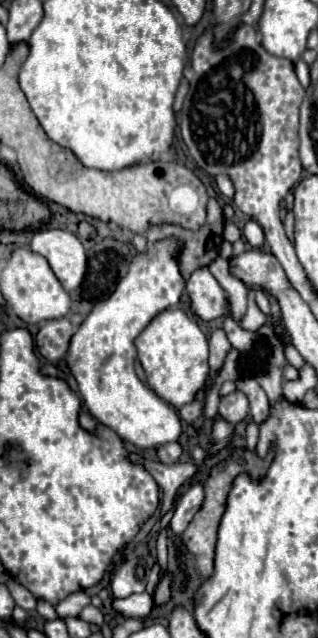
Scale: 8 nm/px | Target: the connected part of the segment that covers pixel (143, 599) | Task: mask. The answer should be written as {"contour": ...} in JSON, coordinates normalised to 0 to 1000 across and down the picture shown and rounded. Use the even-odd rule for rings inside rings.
{"contour":[[[462,928],[415,931],[390,940],[358,940],[358,956],[371,956],[393,969],[456,969],[484,951],[481,936]]]}

